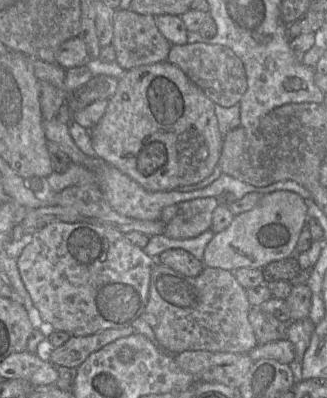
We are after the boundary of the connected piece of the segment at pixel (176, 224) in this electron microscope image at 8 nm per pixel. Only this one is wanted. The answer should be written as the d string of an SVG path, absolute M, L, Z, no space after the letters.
M215 197L198 198L186 202L177 203L166 207L160 216L164 224L163 235L171 239L190 239L197 237L209 230L212 223L212 214L218 205Z

